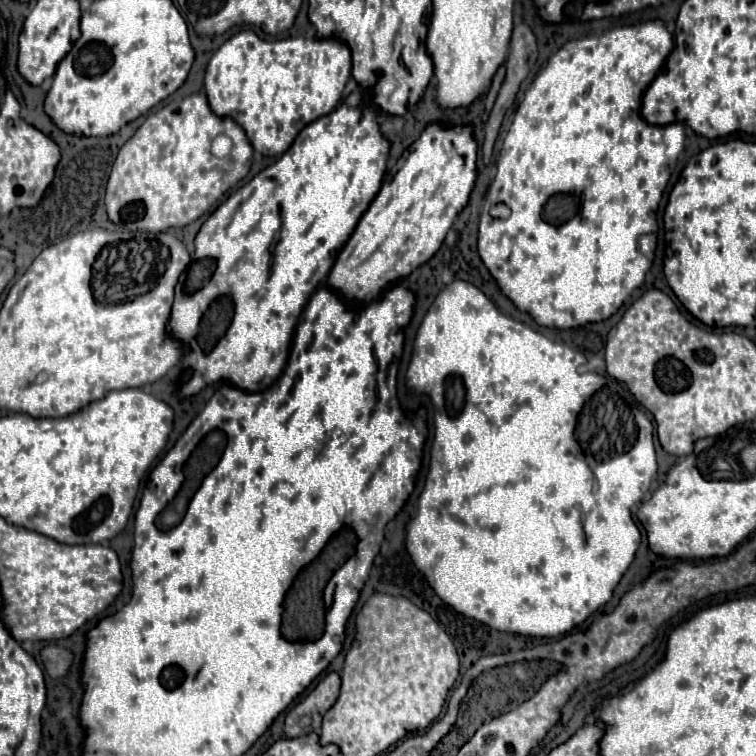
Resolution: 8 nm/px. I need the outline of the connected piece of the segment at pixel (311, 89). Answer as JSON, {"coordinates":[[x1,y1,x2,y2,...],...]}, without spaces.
{"coordinates":[[247,29,227,39,211,57,205,71,205,91,211,109,219,117,231,117,233,121,237,121,245,129,253,149,273,157,283,155,305,125,327,115,331,109,337,107,349,75,351,75,351,51,349,45,341,39,295,37,281,41,265,41,255,31]]}

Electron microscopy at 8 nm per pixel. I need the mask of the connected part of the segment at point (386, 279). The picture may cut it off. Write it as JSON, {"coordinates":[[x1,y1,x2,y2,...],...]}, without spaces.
{"coordinates":[[429,123,419,139,391,167,389,179,383,183,381,191,357,223,351,239,339,253,329,275,329,287,351,301,373,301,381,295,381,291,407,277,421,263,429,261,441,247,453,219,467,205,477,173,477,141,473,135,473,125,443,127,441,123]]}

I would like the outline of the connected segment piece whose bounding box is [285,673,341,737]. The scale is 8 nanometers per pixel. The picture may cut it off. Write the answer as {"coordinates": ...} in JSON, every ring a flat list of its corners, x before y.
{"coordinates":[[339,673,325,675,317,687,299,701,285,717,285,735,287,737,301,737,311,731,319,733,323,715,333,707,333,703,339,697,341,679]]}

